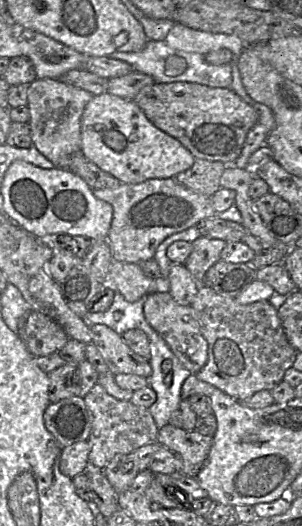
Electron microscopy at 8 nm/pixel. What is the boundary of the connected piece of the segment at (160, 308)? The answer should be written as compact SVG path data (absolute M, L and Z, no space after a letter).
M151 292L145 297L143 314L184 368L192 374L203 368L208 359L208 345L201 333L198 315L191 305L178 304L169 292Z

